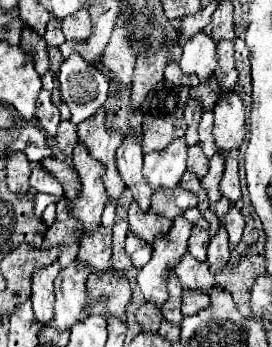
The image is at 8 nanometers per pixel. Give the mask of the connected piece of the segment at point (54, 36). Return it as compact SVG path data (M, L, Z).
M54 18L48 22L48 28L46 28L46 34L44 34L44 40L48 46L60 46L64 44L64 34L62 34L62 20Z

